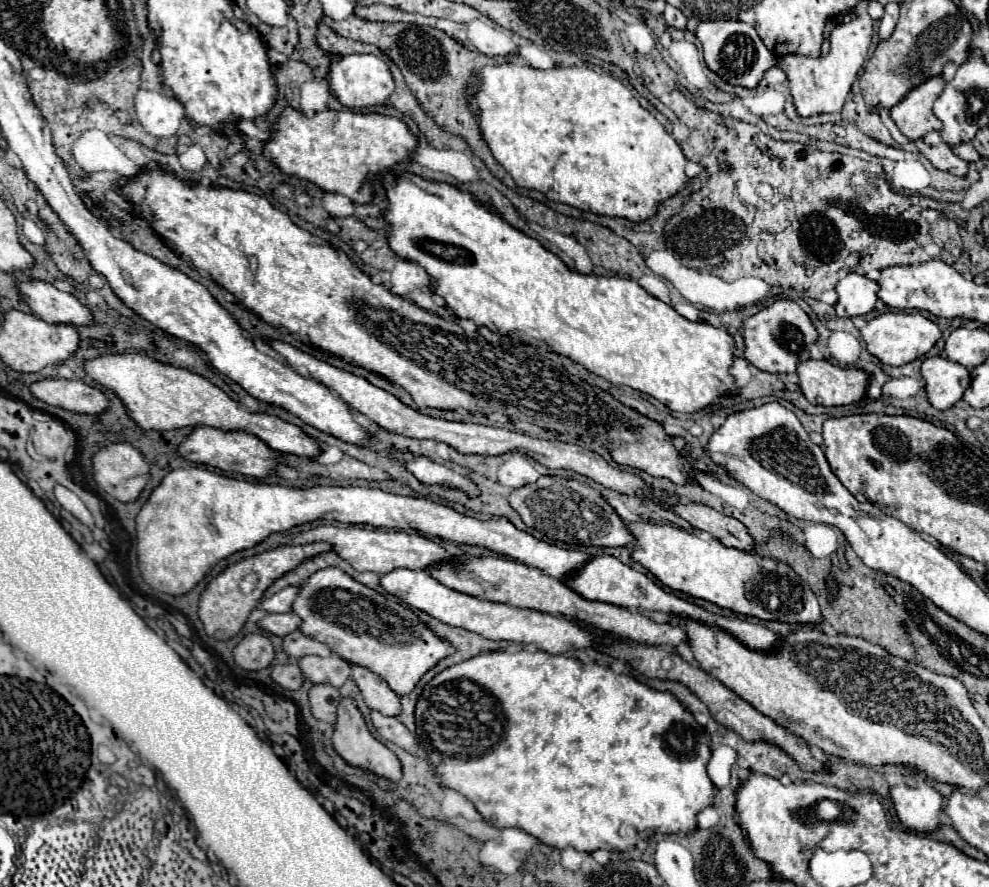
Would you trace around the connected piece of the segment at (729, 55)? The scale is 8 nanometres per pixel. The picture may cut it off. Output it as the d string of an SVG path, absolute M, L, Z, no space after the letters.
M705 20L699 22L697 40L703 46L703 56L705 64L725 78L731 84L745 86L745 88L755 88L759 80L763 78L765 70L769 70L775 64L775 56L765 48L761 38L757 36L755 28L751 24L745 24L741 20Z

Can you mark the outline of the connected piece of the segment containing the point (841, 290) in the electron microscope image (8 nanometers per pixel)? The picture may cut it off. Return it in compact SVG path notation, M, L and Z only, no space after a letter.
M857 272L841 274L837 282L837 294L839 302L835 306L837 316L865 316L875 310L879 284L875 280L869 280L867 276L861 276Z

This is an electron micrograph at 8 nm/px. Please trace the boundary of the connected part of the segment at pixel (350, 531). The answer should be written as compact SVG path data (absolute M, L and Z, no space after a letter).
M319 526L313 530L307 530L291 540L291 544L309 544L309 542L329 542L333 544L333 550L347 560L355 570L365 572L377 572L387 574L395 568L409 568L409 570L423 570L431 564L437 564L441 560L453 560L455 556L437 546L435 542L427 540L425 536L419 536L417 532L401 532L401 530L379 530L379 528L361 528L361 526Z

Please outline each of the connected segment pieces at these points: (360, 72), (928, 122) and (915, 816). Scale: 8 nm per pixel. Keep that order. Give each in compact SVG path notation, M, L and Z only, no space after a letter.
M351 54L351 56L337 56L333 60L329 72L329 86L343 106L357 110L357 108L371 108L371 106L385 104L395 90L395 80L391 76L389 66L377 56Z
M929 78L915 86L905 98L893 106L891 118L911 140L923 138L929 130L941 130L941 120L933 114L933 102L945 88L943 78Z
M907 770L903 784L889 786L889 794L903 826L915 828L917 832L929 832L941 824L943 796L917 774Z

